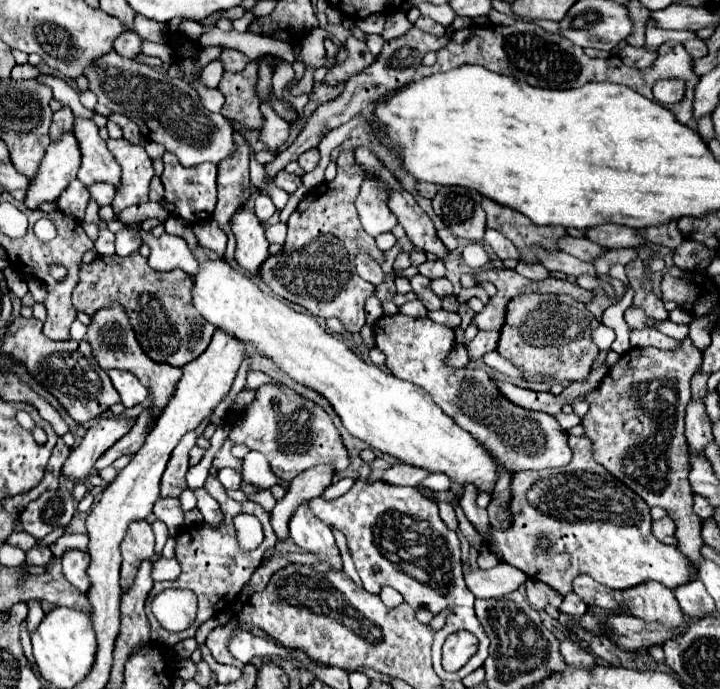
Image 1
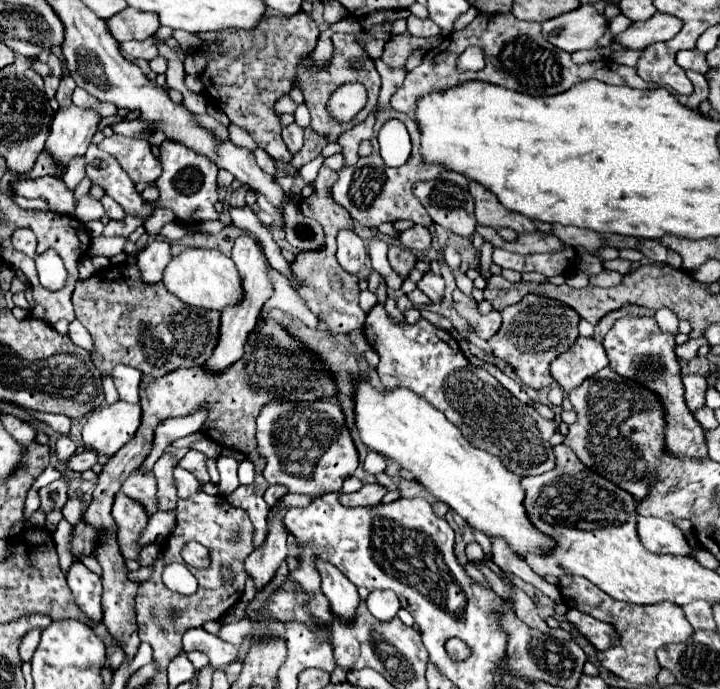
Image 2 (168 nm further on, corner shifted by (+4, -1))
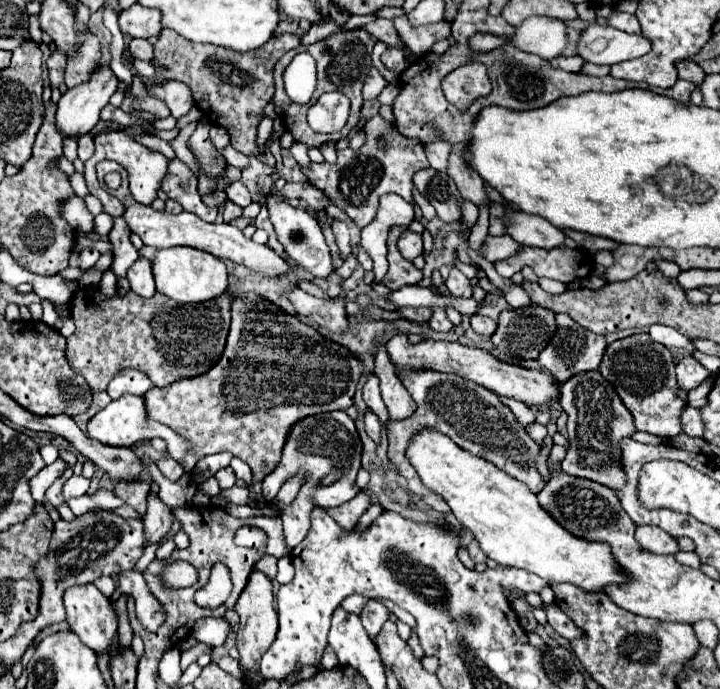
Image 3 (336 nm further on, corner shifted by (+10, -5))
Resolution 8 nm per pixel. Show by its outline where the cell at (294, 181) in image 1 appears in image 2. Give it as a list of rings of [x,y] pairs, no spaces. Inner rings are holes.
[[[256,148],[256,150],[254,150],[254,158],[256,158],[256,164],[258,164],[264,172],[274,174],[274,160],[272,160],[262,148]]]

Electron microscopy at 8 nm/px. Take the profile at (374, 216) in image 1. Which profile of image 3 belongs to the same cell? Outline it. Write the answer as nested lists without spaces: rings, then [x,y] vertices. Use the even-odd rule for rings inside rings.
[[[378,114],[366,122],[366,144],[360,150],[356,152],[350,148],[340,150],[336,164],[328,162],[312,164],[306,176],[316,188],[320,188],[332,200],[332,204],[336,204],[340,210],[348,214],[350,220],[354,220],[360,228],[364,228],[374,220],[378,212],[378,198],[382,194],[388,192],[400,194],[408,204],[414,206],[412,176],[424,168],[430,168],[424,144],[420,140],[404,138],[396,130],[394,122],[384,120]],[[378,136],[386,138],[386,148],[378,148]]]

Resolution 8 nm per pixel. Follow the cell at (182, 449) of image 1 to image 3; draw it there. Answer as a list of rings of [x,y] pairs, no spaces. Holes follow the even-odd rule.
[[[148,492],[148,510],[142,518],[148,542],[158,542],[162,536],[168,534],[174,516],[170,516],[170,508],[152,492]]]

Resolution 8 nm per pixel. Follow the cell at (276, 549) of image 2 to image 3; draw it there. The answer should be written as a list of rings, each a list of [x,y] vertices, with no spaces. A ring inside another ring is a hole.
[[[252,570],[246,588],[242,590],[238,604],[234,606],[234,610],[240,614],[240,628],[236,634],[236,648],[240,652],[240,670],[242,672],[258,672],[260,670],[260,660],[264,656],[264,652],[272,646],[274,638],[276,638],[276,630],[278,630],[278,614],[272,606],[274,600],[274,592],[272,592],[272,580],[260,572],[260,570]]]

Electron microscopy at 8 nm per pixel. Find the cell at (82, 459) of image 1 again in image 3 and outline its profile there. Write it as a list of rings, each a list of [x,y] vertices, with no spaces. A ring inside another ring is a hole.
[[[122,396],[114,402],[110,402],[106,408],[102,408],[94,418],[90,418],[88,426],[86,426],[86,434],[102,444],[110,444],[110,446],[122,446],[122,448],[130,448],[134,446],[138,440],[152,440],[152,438],[162,438],[166,440],[168,448],[170,448],[170,456],[174,460],[182,460],[188,450],[190,450],[190,442],[186,438],[182,438],[180,434],[176,434],[172,428],[166,428],[158,422],[148,420],[146,416],[146,408],[144,408],[144,398],[140,396]]]

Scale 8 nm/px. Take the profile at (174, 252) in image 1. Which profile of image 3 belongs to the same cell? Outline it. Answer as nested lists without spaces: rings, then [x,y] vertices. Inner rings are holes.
[[[138,258],[128,274],[126,274],[128,282],[130,282],[130,288],[140,294],[142,298],[150,298],[154,296],[154,276],[152,276],[152,262],[148,258]]]

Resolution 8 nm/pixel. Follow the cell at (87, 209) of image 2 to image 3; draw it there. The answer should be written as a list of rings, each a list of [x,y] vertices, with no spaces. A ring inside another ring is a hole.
[[[76,172],[74,176],[70,176],[70,184],[72,184],[72,190],[74,190],[76,196],[84,198],[88,194],[88,188],[86,188],[86,182],[84,182],[84,176],[82,174]]]

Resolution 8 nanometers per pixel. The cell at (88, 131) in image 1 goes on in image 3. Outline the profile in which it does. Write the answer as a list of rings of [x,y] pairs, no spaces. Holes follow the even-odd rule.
[[[100,162],[98,164],[98,180],[104,184],[104,174],[106,172],[118,172],[122,176],[122,186],[118,190],[110,190],[106,188],[106,192],[110,192],[112,196],[116,196],[122,204],[124,204],[124,220],[128,222],[130,230],[136,232],[144,244],[148,246],[156,246],[156,248],[174,248],[174,246],[190,246],[190,248],[198,248],[204,250],[208,254],[214,254],[218,258],[228,258],[232,262],[244,264],[250,270],[254,270],[256,274],[264,274],[264,276],[280,276],[288,272],[288,264],[274,252],[270,250],[266,244],[256,244],[250,238],[246,238],[238,228],[228,226],[228,224],[208,224],[202,222],[198,216],[194,216],[192,212],[180,212],[180,214],[166,214],[166,212],[158,212],[150,206],[144,206],[140,202],[136,202],[128,190],[126,184],[126,170],[122,166],[118,166],[116,162]]]

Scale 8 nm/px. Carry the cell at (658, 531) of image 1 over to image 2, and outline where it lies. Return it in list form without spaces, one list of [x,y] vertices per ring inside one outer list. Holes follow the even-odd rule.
[[[638,518],[638,536],[646,550],[654,554],[692,554],[692,547],[686,542],[682,530],[666,520],[656,518]]]

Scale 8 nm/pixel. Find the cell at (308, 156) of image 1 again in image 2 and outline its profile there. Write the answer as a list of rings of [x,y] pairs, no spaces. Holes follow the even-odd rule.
[[[298,12],[290,18],[264,18],[258,28],[240,32],[240,30],[222,30],[218,34],[206,34],[206,50],[210,44],[220,40],[218,54],[212,56],[200,74],[204,88],[208,88],[208,100],[230,118],[232,124],[242,126],[262,146],[274,160],[290,162],[292,154],[286,150],[281,137],[280,116],[274,114],[274,102],[292,90],[296,68],[300,58],[314,50],[318,42],[316,22]]]

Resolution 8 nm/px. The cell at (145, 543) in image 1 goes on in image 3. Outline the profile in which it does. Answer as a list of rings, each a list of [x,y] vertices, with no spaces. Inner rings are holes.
[[[134,482],[134,484],[116,484],[114,486],[114,494],[118,498],[122,498],[128,506],[132,506],[140,516],[144,516],[146,512],[146,492],[150,490],[148,482]]]

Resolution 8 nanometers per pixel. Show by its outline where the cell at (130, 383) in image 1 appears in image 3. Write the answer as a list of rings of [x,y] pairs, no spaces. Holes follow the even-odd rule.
[[[124,368],[110,380],[106,392],[112,400],[118,400],[124,394],[142,396],[150,388],[152,388],[152,382],[150,382],[150,378],[146,378],[146,374],[142,374],[140,370],[134,370],[134,368]]]

